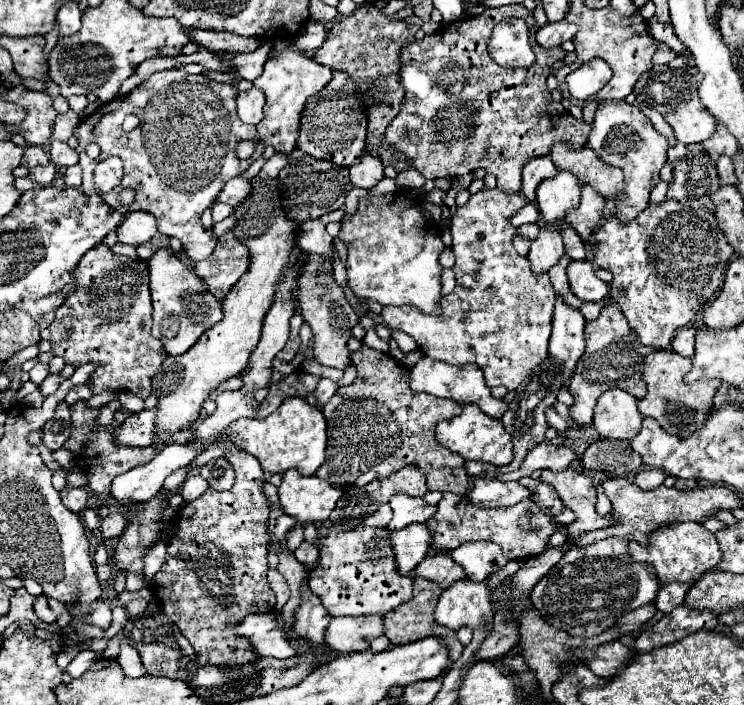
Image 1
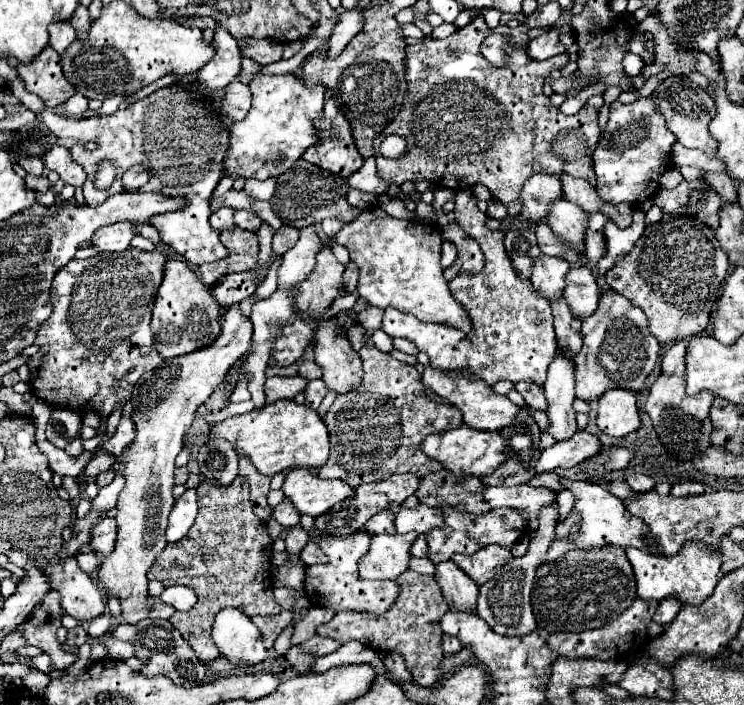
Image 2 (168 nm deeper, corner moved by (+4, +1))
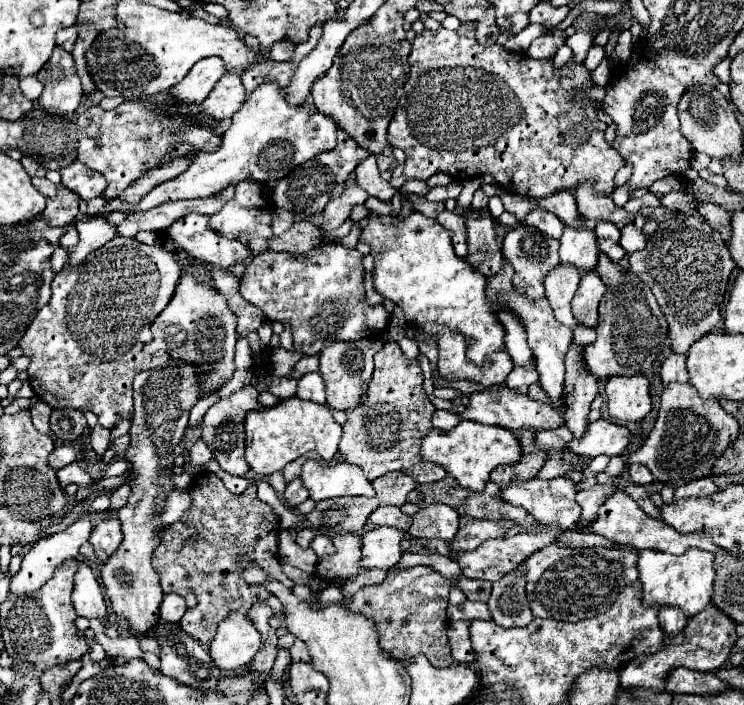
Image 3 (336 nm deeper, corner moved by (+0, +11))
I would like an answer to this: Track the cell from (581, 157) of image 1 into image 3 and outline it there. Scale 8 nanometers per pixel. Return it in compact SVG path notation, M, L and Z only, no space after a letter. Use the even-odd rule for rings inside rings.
M582 183L580 187L576 187L574 191L574 197L576 197L576 203L578 203L578 211L584 219L592 221L592 223L598 223L598 221L612 221L618 229L630 225L632 221L632 215L622 209L622 207L616 207L612 197L606 197L606 195L596 195L592 191L592 185L588 183Z

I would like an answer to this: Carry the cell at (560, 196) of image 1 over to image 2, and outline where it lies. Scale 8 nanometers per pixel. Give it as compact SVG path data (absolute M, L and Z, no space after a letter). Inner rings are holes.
M558 197L548 203L548 215L544 221L558 237L564 237L572 249L582 251L584 227L588 223L588 213L584 209L566 197Z

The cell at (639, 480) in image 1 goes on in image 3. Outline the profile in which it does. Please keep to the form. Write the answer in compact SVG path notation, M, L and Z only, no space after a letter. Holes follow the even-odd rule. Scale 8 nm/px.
M632 463L632 465L628 467L628 475L630 475L630 479L632 479L636 485L648 485L648 483L652 483L650 471L648 471L644 465L640 465L640 463Z

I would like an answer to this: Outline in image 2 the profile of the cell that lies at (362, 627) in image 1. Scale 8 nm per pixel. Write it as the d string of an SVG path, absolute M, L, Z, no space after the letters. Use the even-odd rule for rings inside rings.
M314 635L312 639L304 641L304 643L302 643L302 647L304 647L304 651L310 651L312 655L328 655L328 653L336 651L336 649L340 647L340 643L338 643L338 641L334 641L334 639L330 639L330 637Z

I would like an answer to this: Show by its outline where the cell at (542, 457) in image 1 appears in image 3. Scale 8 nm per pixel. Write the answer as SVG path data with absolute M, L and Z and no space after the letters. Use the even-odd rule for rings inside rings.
M600 419L588 425L588 431L584 433L582 439L572 439L568 443L568 449L586 457L598 457L604 453L614 457L628 447L630 437L632 435L624 425Z

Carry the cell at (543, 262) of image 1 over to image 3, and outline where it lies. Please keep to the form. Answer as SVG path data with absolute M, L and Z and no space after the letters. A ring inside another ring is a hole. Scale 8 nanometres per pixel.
M558 265L548 277L544 279L546 287L546 299L550 301L550 307L554 309L556 321L568 327L576 327L576 319L570 311L570 301L578 289L580 273L576 273L570 265Z

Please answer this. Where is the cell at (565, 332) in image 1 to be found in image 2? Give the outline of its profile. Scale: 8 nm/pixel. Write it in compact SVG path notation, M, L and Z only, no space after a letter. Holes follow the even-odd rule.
M558 347L554 361L548 367L548 379L544 383L544 393L548 399L548 433L556 439L570 439L576 433L574 409L574 363L566 349Z

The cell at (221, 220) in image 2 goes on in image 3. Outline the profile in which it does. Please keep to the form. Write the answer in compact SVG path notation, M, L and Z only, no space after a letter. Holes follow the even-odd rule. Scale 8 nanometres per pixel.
M246 179L240 185L236 185L234 197L218 213L214 213L210 217L208 229L216 231L216 233L220 233L222 237L228 237L228 239L238 239L240 235L248 235L246 247L252 251L252 255L258 255L258 253L264 253L268 249L268 241L274 237L272 213L274 213L274 205L270 209L270 201L268 201L264 185Z

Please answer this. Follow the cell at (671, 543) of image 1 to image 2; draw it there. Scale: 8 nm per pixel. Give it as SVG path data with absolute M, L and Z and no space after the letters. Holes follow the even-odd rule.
M694 539L686 541L674 557L652 555L636 547L628 547L626 557L634 567L636 589L642 599L660 601L668 595L674 595L682 599L682 603L692 603L692 605L702 603L708 595L712 595L722 565L722 555L714 547L708 547L704 541L694 541Z

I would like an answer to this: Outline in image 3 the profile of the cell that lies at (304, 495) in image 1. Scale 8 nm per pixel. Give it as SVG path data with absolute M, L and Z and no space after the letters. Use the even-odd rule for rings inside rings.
M306 461L302 467L302 481L310 491L310 499L322 501L342 495L366 495L374 497L376 491L366 479L364 471L350 463L338 463L334 467L322 467L316 461Z

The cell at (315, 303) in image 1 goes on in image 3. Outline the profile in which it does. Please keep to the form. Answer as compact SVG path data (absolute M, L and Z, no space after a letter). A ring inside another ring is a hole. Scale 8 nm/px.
M368 337L362 339L358 343L348 341L348 343L328 343L326 349L320 353L320 375L324 379L326 385L326 403L330 409L338 409L338 411L352 411L356 409L364 397L366 397L366 389L374 371L374 361L372 357L382 349L384 341L378 337Z

